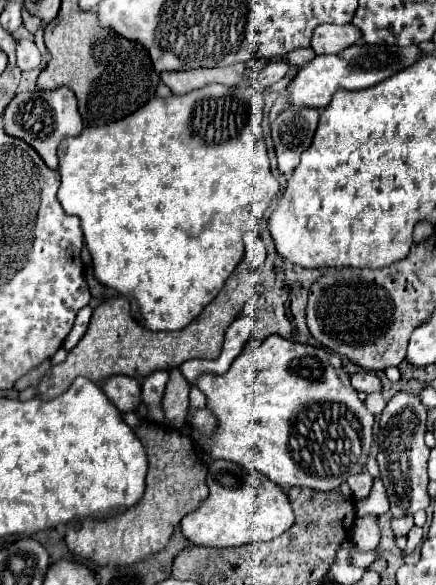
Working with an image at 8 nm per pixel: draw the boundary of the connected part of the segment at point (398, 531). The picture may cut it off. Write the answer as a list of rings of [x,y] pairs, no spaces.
[[[400,518],[400,520],[392,520],[392,530],[394,530],[394,536],[396,538],[404,538],[404,536],[408,536],[408,530],[410,530],[410,524],[412,524],[412,520],[408,518]]]

